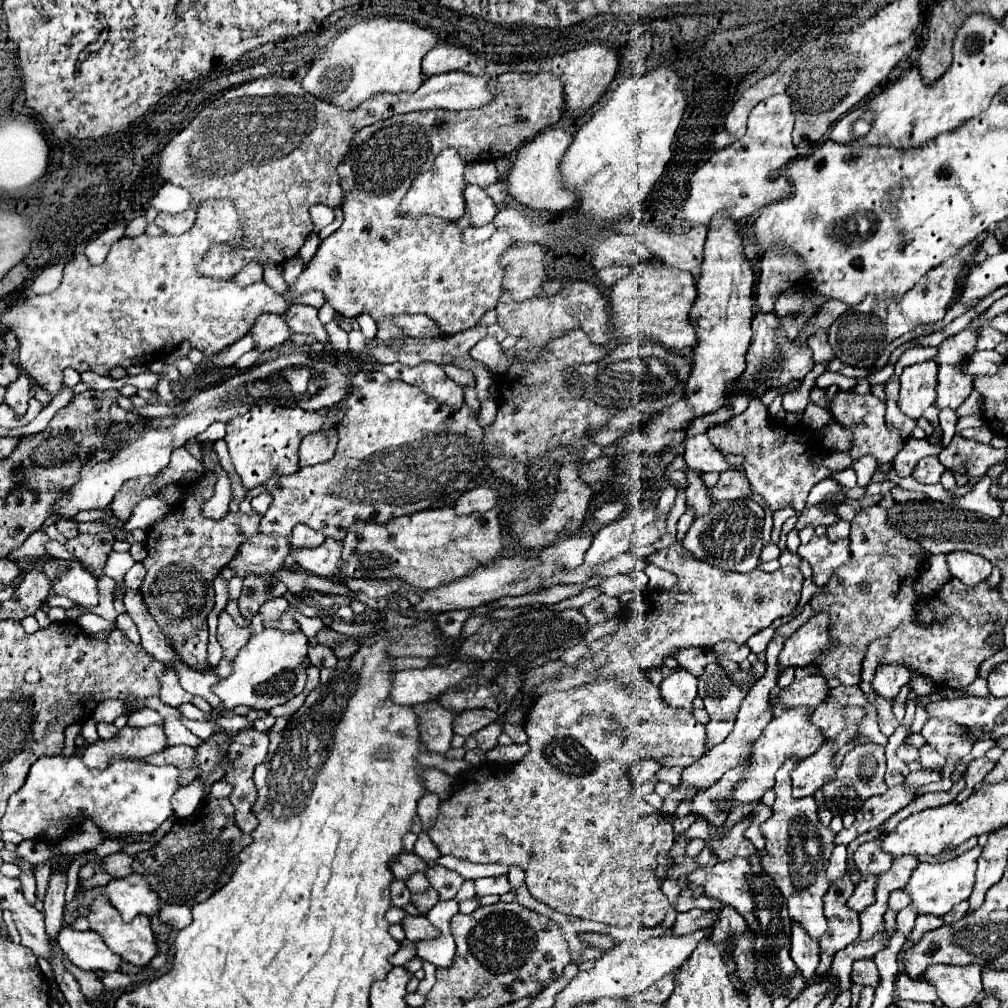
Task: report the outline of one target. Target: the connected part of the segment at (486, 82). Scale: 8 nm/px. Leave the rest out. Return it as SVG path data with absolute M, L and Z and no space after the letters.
M436 43L434 49L426 53L422 59L422 71L428 77L422 87L416 93L382 93L372 95L366 99L366 103L360 103L354 111L346 111L334 103L326 103L304 91L304 87L286 77L262 77L254 79L250 83L238 85L234 89L228 89L220 93L214 101L210 101L194 119L192 123L182 129L160 153L160 175L174 185L180 185L192 193L192 207L188 211L170 215L170 213L158 213L154 223L166 231L166 233L184 233L194 223L194 207L202 203L204 199L232 199L238 215L242 217L242 243L236 249L230 247L212 247L210 253L204 257L204 263L198 267L200 273L208 277L232 277L236 275L244 265L248 265L252 259L258 259L260 263L266 263L268 259L292 259L298 255L302 243L306 241L306 235L312 231L312 219L308 209L316 203L324 203L332 209L342 205L344 189L340 185L336 167L344 159L350 147L350 139L356 131L372 125L374 121L388 119L398 113L408 111L422 111L422 109L476 109L494 99L494 93L490 91L490 81L494 75L500 75L504 71L552 71L558 73L564 81L564 97L566 97L566 109L572 115L582 115L586 109L590 109L608 89L618 69L618 55L614 49L606 45L584 45L580 49L572 49L562 55L554 55L550 59L540 61L522 61L514 67L508 67L506 63L492 63L486 61L480 55L474 55L466 51L464 47L448 45L448 43Z

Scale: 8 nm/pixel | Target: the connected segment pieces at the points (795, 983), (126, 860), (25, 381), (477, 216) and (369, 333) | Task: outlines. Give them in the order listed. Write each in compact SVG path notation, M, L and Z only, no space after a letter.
M796 971L796 973L790 977L790 987L786 989L786 995L784 995L784 997L786 997L788 1001L794 1001L804 989L806 989L806 983L802 983L802 975L798 975L798 971Z
M120 851L120 853L104 857L102 867L114 877L126 877L126 875L132 875L132 861L134 861L132 855Z
M20 375L14 383L8 385L8 393L4 397L4 403L8 403L16 413L26 413L30 389L32 389L32 383L30 383L28 375Z
M468 185L464 189L464 199L466 199L466 209L472 215L472 223L476 227L482 227L490 223L496 215L496 205L494 201L486 195L486 191L478 185Z
M367 314L357 317L357 322L362 333L368 338L373 339L377 333L377 325L375 321Z

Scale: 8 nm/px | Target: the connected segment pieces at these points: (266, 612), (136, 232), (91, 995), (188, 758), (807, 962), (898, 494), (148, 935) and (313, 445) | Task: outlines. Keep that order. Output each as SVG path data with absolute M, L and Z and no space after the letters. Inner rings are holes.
M276 597L276 599L266 601L260 607L260 613L264 617L264 625L268 625L268 627L280 627L280 629L286 629L286 631L298 629L296 623L292 623L290 619L284 617L286 607L288 607L288 601L284 597Z
M140 215L127 224L125 229L126 237L137 237L145 232L147 226L146 218L144 215Z
M66 961L66 967L74 973L74 977L78 979L78 983L80 983L80 987L82 987L82 993L86 995L86 999L88 1001L94 1001L96 997L100 997L100 993L102 993L102 983L98 981L98 977L92 973L92 971L82 971L82 969L78 969L78 967L74 967L70 961Z
M174 745L174 747L168 747L166 751L146 759L146 761L154 763L154 765L174 765L174 767L178 767L180 769L178 783L188 785L188 783L194 781L194 777L198 773L194 757L196 757L196 749L192 749L188 745Z
M792 921L792 933L790 933L790 957L794 959L796 967L802 971L806 983L816 983L820 977L816 975L816 967L820 961L820 947L818 947L818 939L810 939L810 935L806 935L806 931L802 931L800 923Z
M894 487L890 493L892 493L892 499L894 499L896 503L906 503L906 501L922 501L922 499L926 499L926 495L916 493L916 491L906 491L906 489L902 489L902 487Z
M96 897L88 909L88 913L84 915L88 921L90 921L90 929L96 931L98 935L102 935L102 939L106 941L106 945L118 953L124 961L132 963L132 965L138 965L138 967L144 967L150 963L150 959L158 953L156 949L156 943L154 943L154 933L152 933L152 927L150 927L150 919L144 917L144 915L138 915L134 917L130 923L124 923L118 909L110 905L110 901L106 897Z
M334 429L328 433L306 435L300 443L300 467L310 467L310 465L330 461L330 457L334 455L336 443L338 443L338 437Z

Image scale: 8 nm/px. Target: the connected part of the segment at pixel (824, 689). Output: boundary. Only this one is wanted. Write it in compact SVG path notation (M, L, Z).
M818 665L796 669L792 685L780 691L780 699L792 707L808 707L814 711L830 695L828 679L818 675Z

